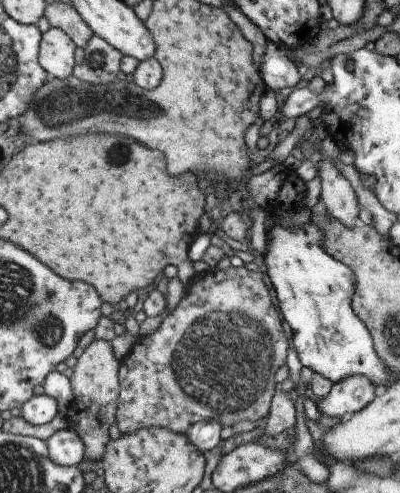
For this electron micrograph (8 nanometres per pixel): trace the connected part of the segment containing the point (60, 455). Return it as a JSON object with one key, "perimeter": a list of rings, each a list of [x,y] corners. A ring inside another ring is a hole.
{"perimeter":[[[69,428],[56,431],[46,443],[49,459],[60,467],[76,467],[84,460],[86,447],[82,439]]]}

